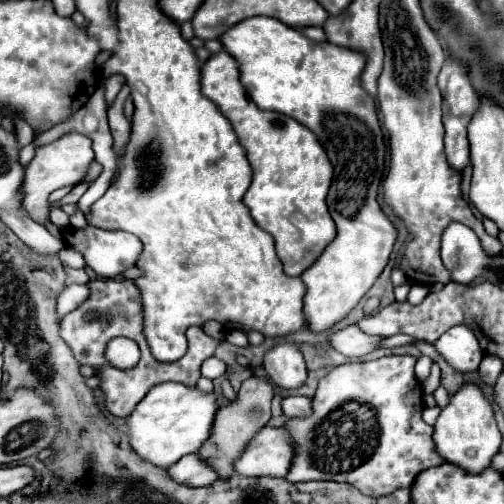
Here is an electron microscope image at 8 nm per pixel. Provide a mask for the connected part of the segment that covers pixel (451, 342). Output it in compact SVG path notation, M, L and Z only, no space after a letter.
M458 325L448 329L438 341L432 343L434 349L446 359L446 363L456 369L458 373L468 373L468 371L476 371L484 353L478 345L476 335L472 333L472 329Z

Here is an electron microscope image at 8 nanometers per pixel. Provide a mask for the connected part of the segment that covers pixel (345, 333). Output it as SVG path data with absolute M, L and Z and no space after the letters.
M358 325L338 329L330 337L330 345L346 357L366 357L366 355L374 353L376 349L380 349L382 341L384 341L384 337L368 335Z

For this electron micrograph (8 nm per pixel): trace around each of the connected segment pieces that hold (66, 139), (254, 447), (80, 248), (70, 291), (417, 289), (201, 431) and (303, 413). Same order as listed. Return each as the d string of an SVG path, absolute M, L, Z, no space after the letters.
M78 131L66 133L58 141L38 147L34 159L26 167L26 175L24 175L22 187L18 191L22 195L22 207L26 209L30 219L34 219L40 225L46 225L48 223L48 213L50 213L50 201L48 201L50 193L60 189L60 187L78 185L80 181L84 181L92 161L94 161L92 141Z
M264 427L236 461L238 475L286 477L294 461L296 443L286 427Z
M90 225L86 229L76 229L76 227L64 229L62 239L68 247L82 253L82 257L86 259L86 267L94 269L94 273L100 277L118 277L126 267L134 267L142 251L142 243L136 235L130 235L126 231L102 231Z
M68 285L56 295L56 313L62 319L70 311L74 311L84 299L88 297L88 287L86 285Z
M414 283L411 285L410 292L408 294L408 303L412 305L420 304L424 298L429 294L430 289L424 285Z
M160 383L132 409L126 417L128 441L132 451L154 467L168 467L182 455L196 453L200 443L210 435L210 423L216 413L216 395L190 389L182 383Z
M304 395L286 397L282 401L282 409L284 409L286 417L290 417L290 419L310 417L310 413L312 413L312 397L304 397Z

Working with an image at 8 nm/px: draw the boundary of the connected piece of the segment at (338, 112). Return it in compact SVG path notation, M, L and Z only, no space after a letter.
M248 17L220 35L240 71L248 97L260 107L284 113L308 127L322 143L334 165L334 179L326 197L338 235L300 279L306 287L304 319L310 331L328 331L360 303L388 263L396 241L396 229L382 215L376 193L384 175L384 135L376 115L376 103L360 87L364 59L360 53L314 43L302 31L286 27L272 17Z

